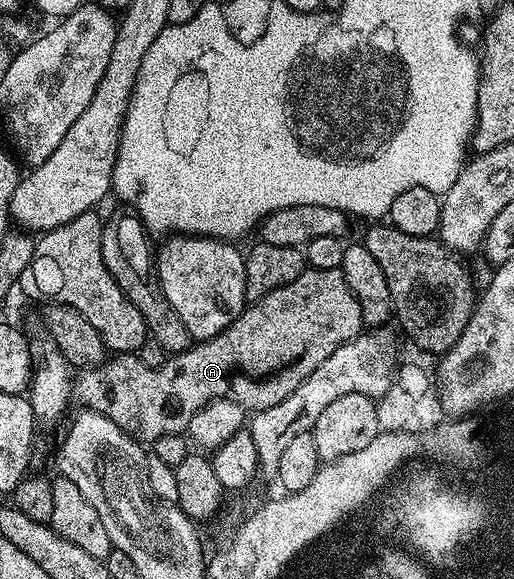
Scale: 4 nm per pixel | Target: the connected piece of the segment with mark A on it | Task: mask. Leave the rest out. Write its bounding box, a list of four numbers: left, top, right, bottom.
[73,267,364,443]

